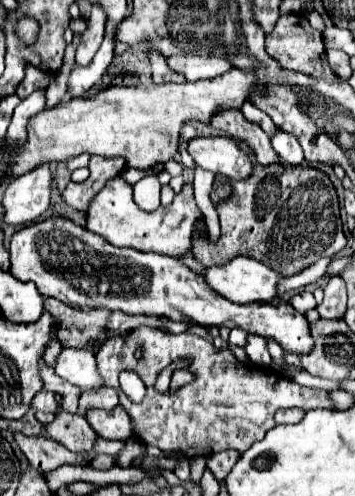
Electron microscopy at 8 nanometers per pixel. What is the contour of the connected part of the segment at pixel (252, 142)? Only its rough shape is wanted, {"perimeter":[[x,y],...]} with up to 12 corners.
{"perimeter":[[220,110],[210,126],[252,148],[258,164],[280,164],[266,132],[238,110]]}

